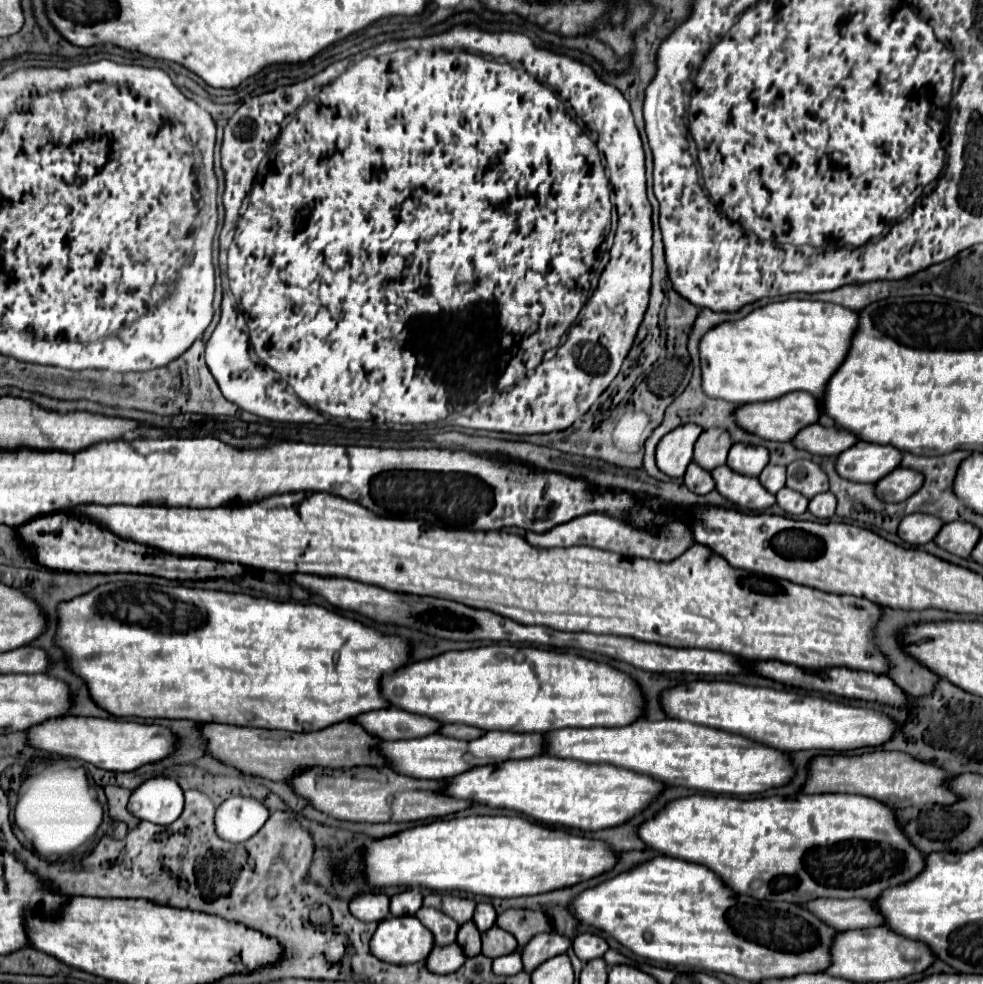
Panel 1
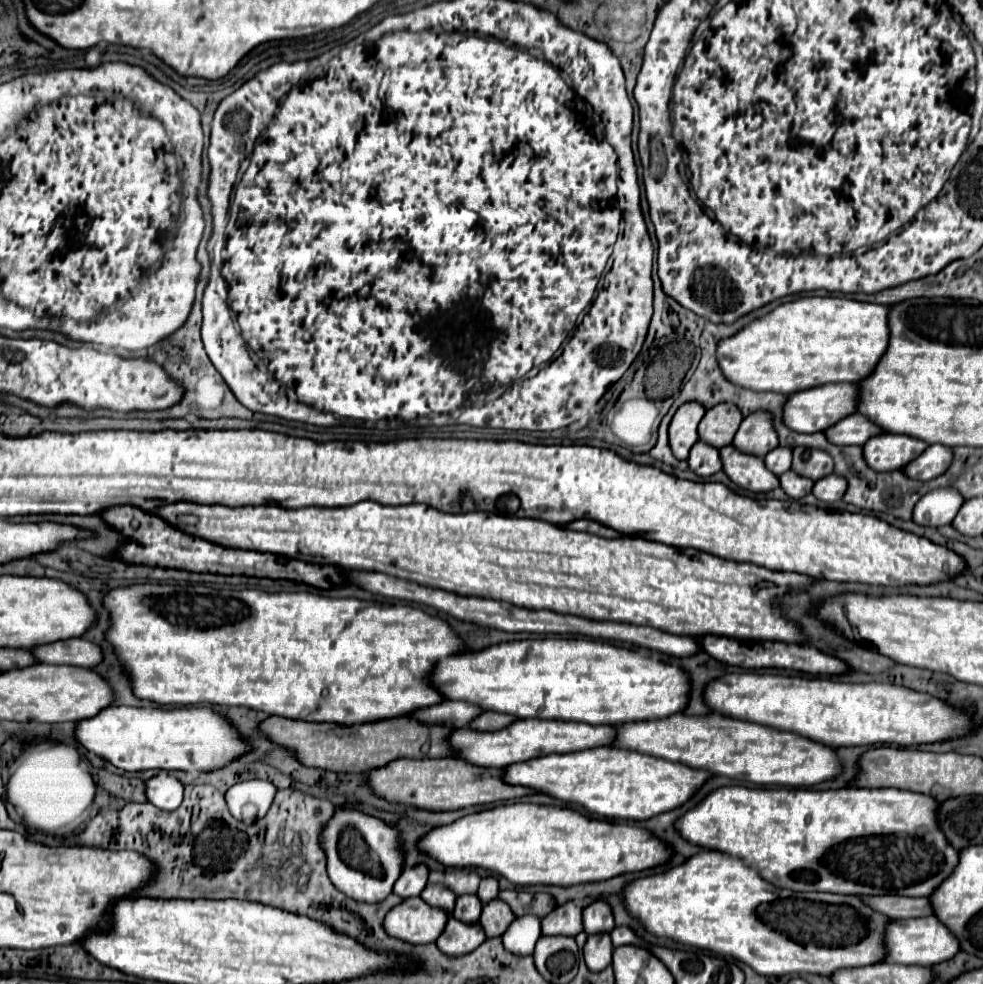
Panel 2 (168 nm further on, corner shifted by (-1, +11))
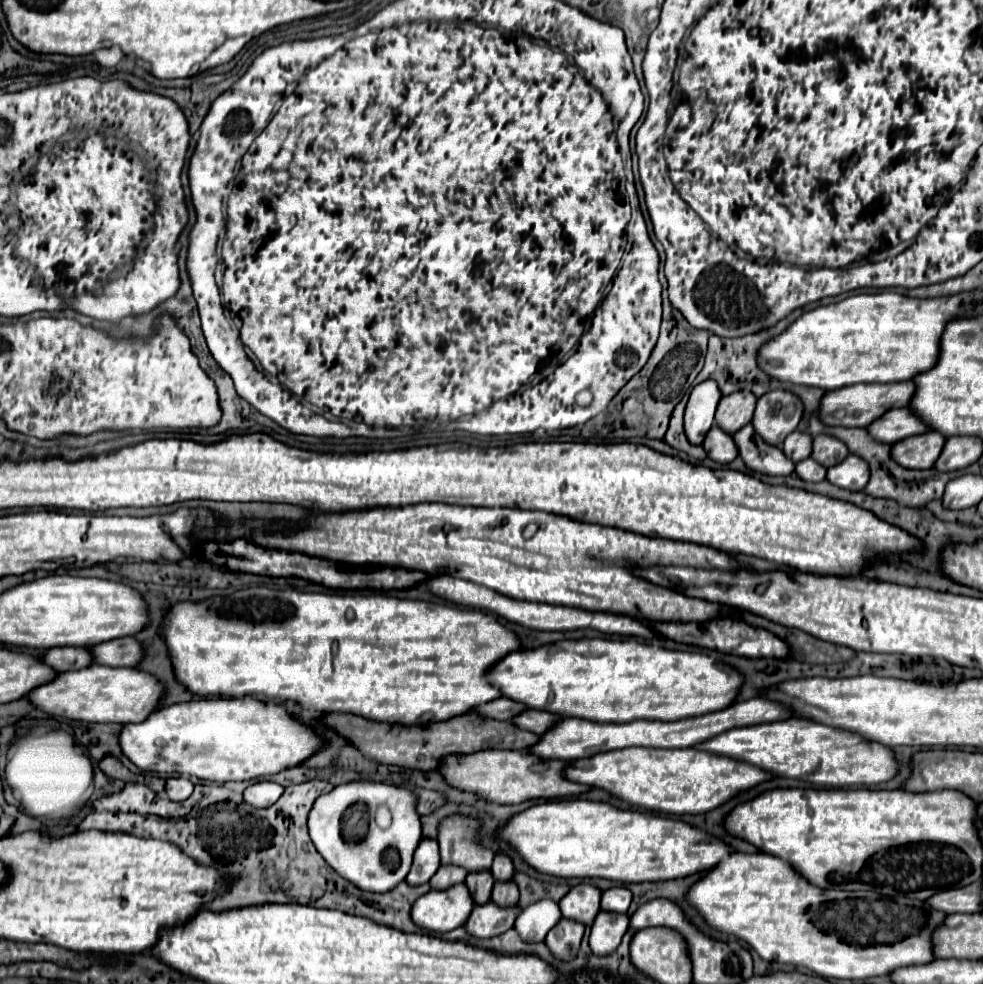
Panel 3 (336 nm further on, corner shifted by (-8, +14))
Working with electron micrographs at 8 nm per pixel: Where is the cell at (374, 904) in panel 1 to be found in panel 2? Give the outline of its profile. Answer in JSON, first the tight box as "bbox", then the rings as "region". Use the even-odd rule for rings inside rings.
{"bbox":[321,809,401,903],"region":[[[337,809],[333,819],[325,825],[321,845],[327,853],[327,871],[333,885],[355,901],[381,903],[391,891],[401,873],[399,837],[393,827],[381,819],[367,817],[359,811]]]}

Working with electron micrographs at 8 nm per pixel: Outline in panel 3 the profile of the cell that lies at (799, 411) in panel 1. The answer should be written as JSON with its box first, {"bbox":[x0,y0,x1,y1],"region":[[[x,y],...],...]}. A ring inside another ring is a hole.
{"bbox":[820,382,912,426],"region":[[[892,382],[892,384],[854,384],[848,388],[832,390],[822,398],[820,418],[828,426],[870,426],[886,410],[906,408],[908,398],[912,398],[912,382]]]}

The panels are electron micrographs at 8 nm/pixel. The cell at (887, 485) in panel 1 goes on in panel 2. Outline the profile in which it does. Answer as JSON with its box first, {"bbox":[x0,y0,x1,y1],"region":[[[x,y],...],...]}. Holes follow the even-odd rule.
{"bbox":[901,445,951,481],"region":[[[933,445],[927,447],[913,463],[905,465],[901,471],[917,481],[929,481],[939,473],[945,473],[945,469],[951,463],[951,457],[951,449],[945,449],[945,445]]]}

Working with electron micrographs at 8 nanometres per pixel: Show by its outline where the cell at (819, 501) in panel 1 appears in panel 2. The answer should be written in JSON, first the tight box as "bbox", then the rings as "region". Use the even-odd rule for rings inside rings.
{"bbox":[813,473,847,503],"region":[[[831,473],[829,477],[823,477],[813,485],[813,495],[819,501],[833,503],[833,501],[839,501],[845,495],[845,489],[847,489],[847,481],[839,475]]]}

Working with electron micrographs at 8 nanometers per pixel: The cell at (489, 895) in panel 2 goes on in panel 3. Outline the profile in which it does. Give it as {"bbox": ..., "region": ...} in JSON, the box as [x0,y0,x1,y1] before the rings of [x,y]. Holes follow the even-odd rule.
{"bbox":[492,852,514,880],"region":[[[498,852],[494,856],[494,864],[492,864],[492,876],[496,880],[510,880],[512,874],[514,874],[514,864],[512,864],[512,858],[504,852]]]}

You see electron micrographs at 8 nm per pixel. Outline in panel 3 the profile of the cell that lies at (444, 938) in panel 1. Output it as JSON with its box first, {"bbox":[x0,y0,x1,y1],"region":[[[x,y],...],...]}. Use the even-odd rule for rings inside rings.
{"bbox":[430,866,468,890],"region":[[[440,866],[438,872],[430,880],[430,886],[434,890],[446,890],[448,886],[454,886],[454,884],[464,882],[466,874],[468,872],[466,870],[460,870],[458,866]]]}

